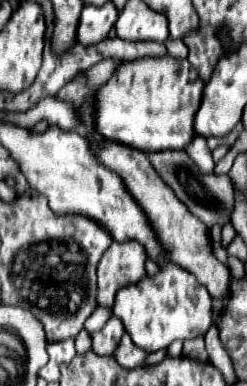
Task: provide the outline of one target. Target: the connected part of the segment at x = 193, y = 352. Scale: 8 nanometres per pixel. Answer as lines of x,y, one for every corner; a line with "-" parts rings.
204,336
194,338
194,340
186,340
182,354
188,356
188,358
198,358
202,362
208,362
208,354
204,350

